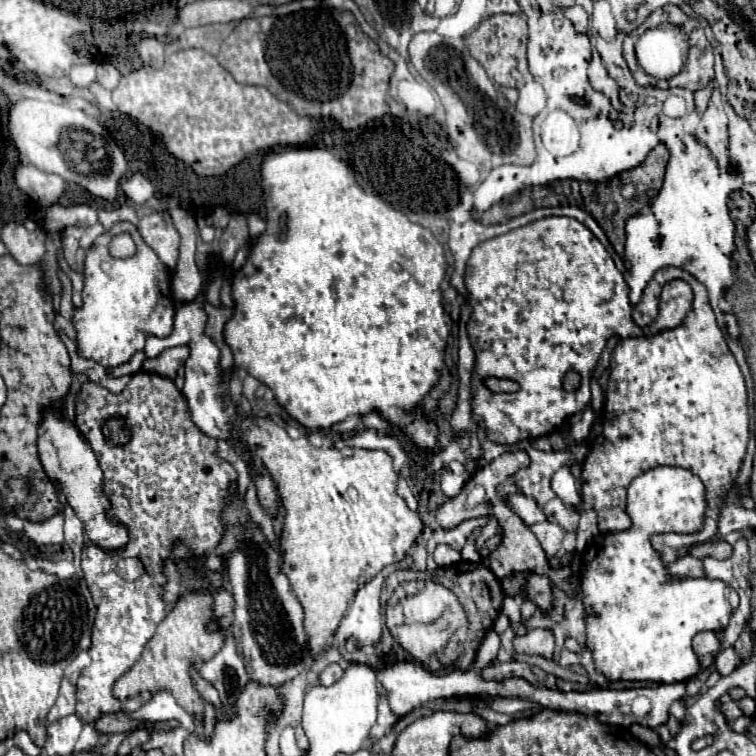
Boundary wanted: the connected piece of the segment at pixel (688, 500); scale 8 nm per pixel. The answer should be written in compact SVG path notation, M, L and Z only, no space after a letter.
M652 468L634 478L628 486L628 516L632 518L632 526L628 530L616 534L598 534L582 552L582 564L586 564L586 572L582 574L582 596L584 604L592 610L592 616L586 620L586 646L592 650L596 670L608 680L658 684L686 682L698 674L698 660L690 640L702 630L726 628L732 612L738 606L738 594L722 580L672 580L666 572L666 564L652 548L650 538L664 532L694 534L702 530L702 518L706 516L706 486L686 468Z

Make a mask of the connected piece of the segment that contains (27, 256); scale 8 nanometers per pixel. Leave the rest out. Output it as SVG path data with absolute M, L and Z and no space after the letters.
M8 222L2 228L2 242L18 264L38 264L44 256L44 230L26 230L24 224Z

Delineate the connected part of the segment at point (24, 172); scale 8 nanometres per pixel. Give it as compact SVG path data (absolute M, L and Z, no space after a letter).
M30 164L18 166L18 170L14 170L14 180L22 192L26 192L32 200L36 200L44 206L56 204L66 188L66 184L60 176L46 174Z

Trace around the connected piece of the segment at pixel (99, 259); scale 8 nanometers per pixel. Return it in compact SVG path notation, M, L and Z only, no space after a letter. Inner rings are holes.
M120 222L112 230L96 238L86 254L84 266L84 306L74 310L72 324L78 336L78 354L96 360L108 368L116 368L130 360L136 350L144 348L148 334L168 336L174 320L174 298L170 290L170 274L158 260L154 250L144 244L138 230L130 222ZM130 234L136 242L136 254L124 260L110 256L108 244L112 236Z

